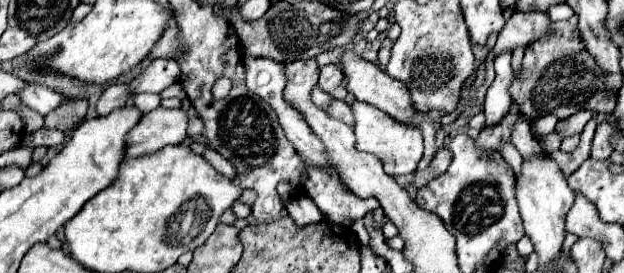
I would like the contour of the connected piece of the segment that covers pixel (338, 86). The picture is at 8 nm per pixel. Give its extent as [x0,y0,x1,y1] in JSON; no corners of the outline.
[319,64,347,100]

